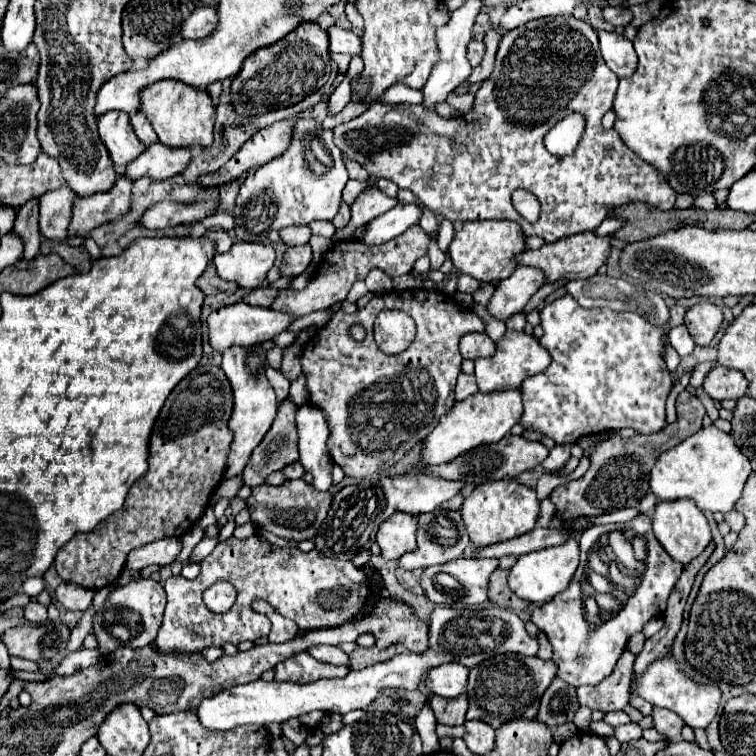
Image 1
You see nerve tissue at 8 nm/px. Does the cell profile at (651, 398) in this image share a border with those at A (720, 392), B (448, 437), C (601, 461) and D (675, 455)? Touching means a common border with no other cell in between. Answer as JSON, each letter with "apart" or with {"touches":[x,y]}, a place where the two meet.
{"A":"apart","B":{"touches":[522,405]},"C":{"touches":[654,432]},"D":"apart"}

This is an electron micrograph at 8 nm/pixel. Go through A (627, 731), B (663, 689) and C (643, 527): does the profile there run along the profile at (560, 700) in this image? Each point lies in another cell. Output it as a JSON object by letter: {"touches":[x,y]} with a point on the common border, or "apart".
{"A":"apart","B":"apart","C":{"touches":[565,682]}}

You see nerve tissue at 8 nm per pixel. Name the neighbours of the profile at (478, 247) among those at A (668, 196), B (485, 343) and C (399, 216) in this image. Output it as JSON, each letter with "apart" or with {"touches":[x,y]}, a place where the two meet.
{"A":{"touches":[497,219]},"B":"apart","C":"apart"}

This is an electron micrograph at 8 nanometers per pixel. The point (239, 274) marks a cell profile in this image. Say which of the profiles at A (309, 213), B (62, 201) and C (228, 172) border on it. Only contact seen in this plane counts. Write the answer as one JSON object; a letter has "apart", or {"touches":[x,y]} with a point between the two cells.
{"A":{"touches":[254,241]},"B":"apart","C":"apart"}

